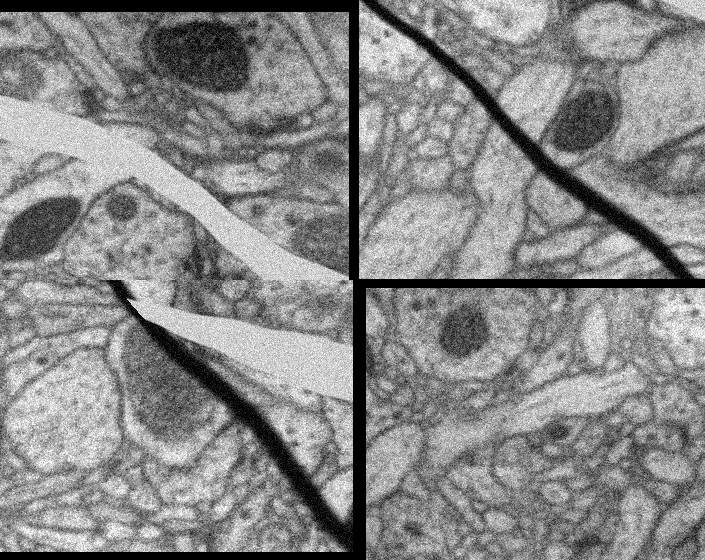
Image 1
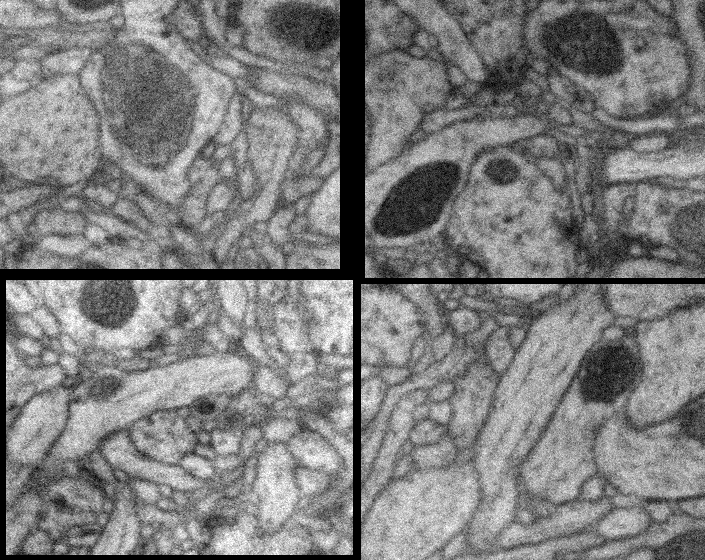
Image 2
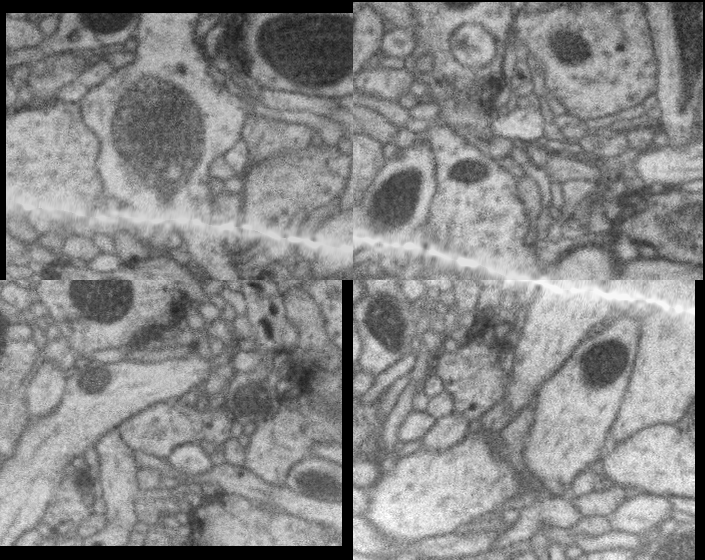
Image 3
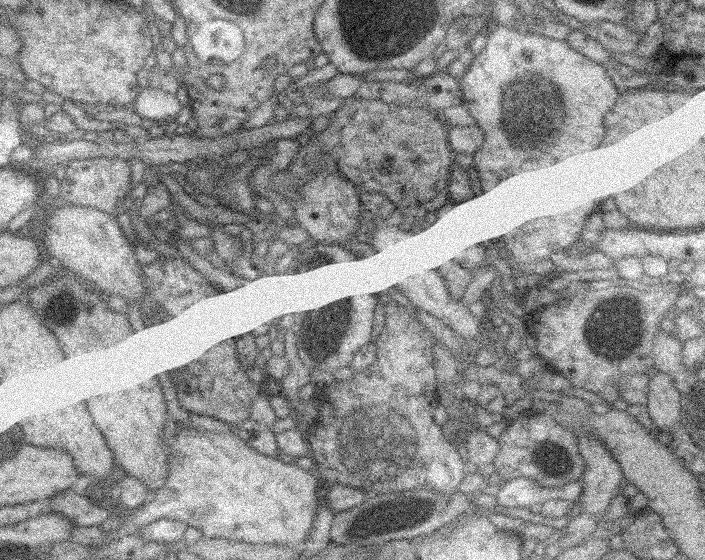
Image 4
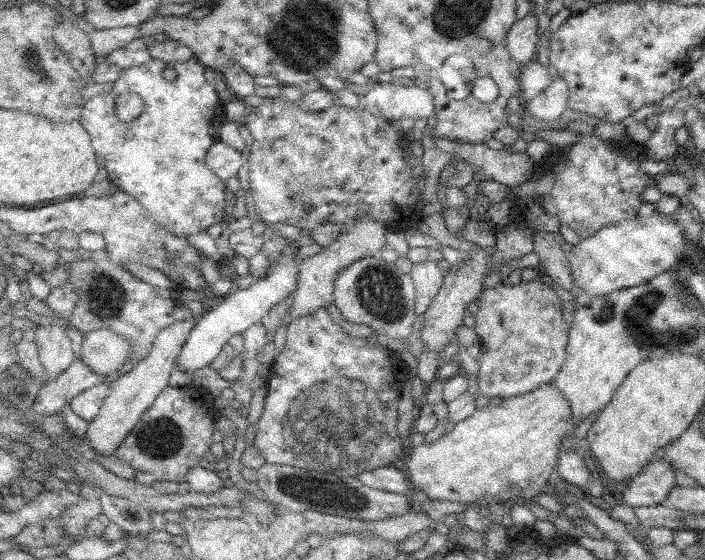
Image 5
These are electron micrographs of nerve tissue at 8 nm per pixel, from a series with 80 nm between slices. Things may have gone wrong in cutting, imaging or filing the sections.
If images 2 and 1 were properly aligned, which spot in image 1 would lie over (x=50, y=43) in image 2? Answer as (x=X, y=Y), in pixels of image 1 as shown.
(x=70, y=320)

